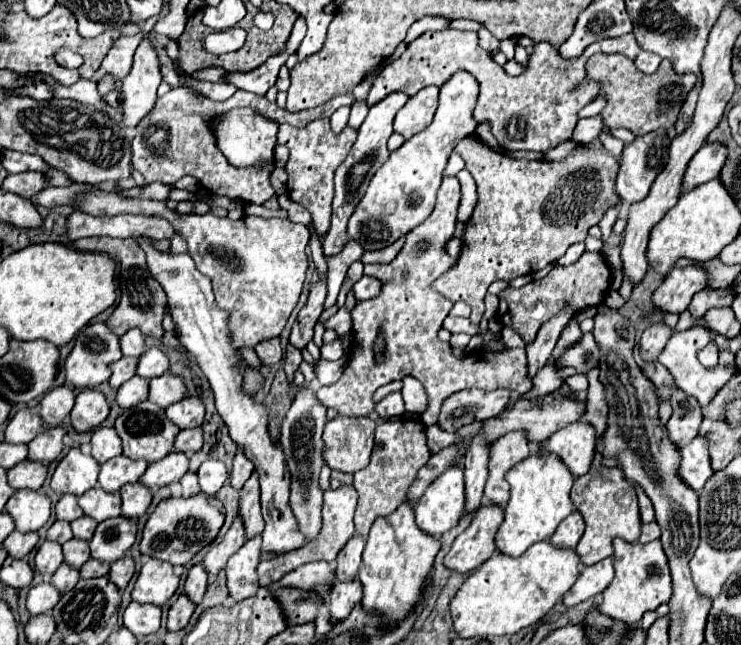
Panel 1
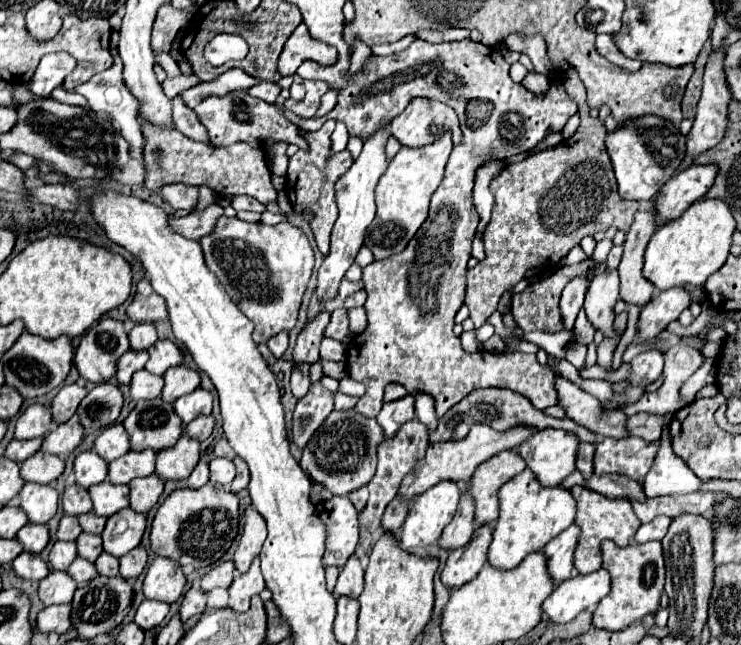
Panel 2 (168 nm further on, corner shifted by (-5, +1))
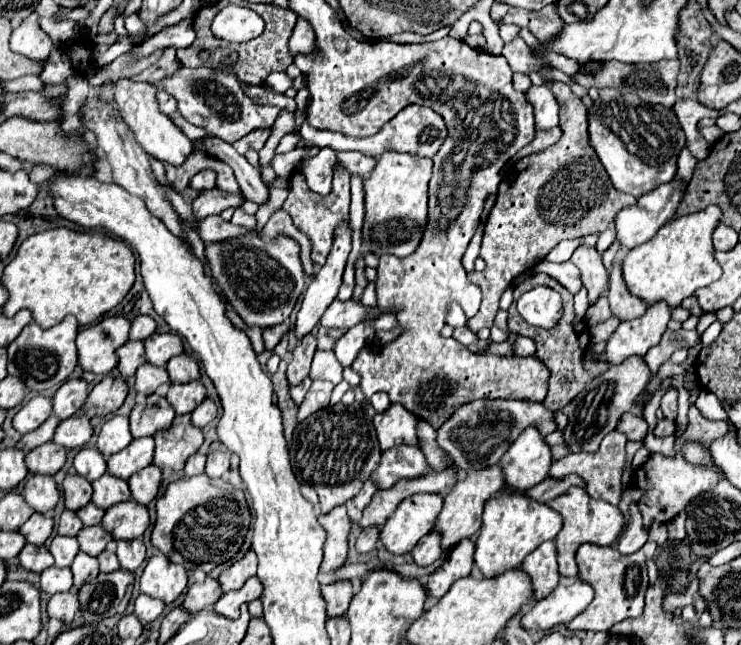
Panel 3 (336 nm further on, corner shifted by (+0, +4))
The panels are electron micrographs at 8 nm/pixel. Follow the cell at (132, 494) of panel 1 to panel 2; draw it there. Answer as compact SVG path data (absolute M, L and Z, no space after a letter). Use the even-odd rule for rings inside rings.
M155 474L145 478L135 478L129 482L131 488L131 508L135 512L147 514L159 500L163 492L163 480L159 480Z

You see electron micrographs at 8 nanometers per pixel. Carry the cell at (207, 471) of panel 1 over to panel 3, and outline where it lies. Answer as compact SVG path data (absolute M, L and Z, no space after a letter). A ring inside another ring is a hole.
M214 451L208 455L208 463L206 463L206 475L210 479L220 479L224 477L224 473L230 469L230 453L222 453L222 451Z

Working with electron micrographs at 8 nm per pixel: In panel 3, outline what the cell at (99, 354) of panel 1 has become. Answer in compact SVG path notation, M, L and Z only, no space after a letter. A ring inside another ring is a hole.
M104 317L78 333L78 365L98 375L110 373L118 365L116 349L128 341L130 321L126 317Z

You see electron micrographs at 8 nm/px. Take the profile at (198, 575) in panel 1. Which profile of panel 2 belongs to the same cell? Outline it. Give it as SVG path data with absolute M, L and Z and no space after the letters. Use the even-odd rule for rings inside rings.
M191 586L181 602L181 608L179 608L179 616L183 622L187 622L189 616L193 614L199 614L205 610L205 602L207 602L207 594L203 594L203 590L199 586Z

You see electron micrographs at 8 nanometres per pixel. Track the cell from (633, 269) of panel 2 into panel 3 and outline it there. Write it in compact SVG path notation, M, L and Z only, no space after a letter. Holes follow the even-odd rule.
M616 259L616 265L614 265L612 273L610 273L610 281L608 281L608 301L610 301L612 315L618 317L620 321L638 319L648 309L648 305L644 301L638 301L634 295L628 293L626 285L622 281L620 259Z

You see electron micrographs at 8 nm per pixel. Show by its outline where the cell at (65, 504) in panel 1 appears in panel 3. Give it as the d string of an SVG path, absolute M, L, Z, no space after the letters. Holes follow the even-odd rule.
M68 475L62 483L64 489L64 503L66 509L70 511L78 511L80 507L84 507L86 503L90 503L92 497L92 485L88 479L84 479L82 475Z

